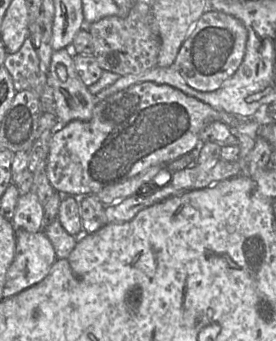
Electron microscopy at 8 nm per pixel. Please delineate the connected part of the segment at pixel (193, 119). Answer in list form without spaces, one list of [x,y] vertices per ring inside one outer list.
[[[152,82],[134,84],[99,100],[89,121],[74,120],[56,127],[49,145],[47,176],[57,192],[75,196],[79,200],[108,186],[125,182],[152,167],[167,165],[174,159],[195,152],[201,144],[200,132],[207,124],[218,121],[234,127],[240,119],[219,112],[167,85]]]

